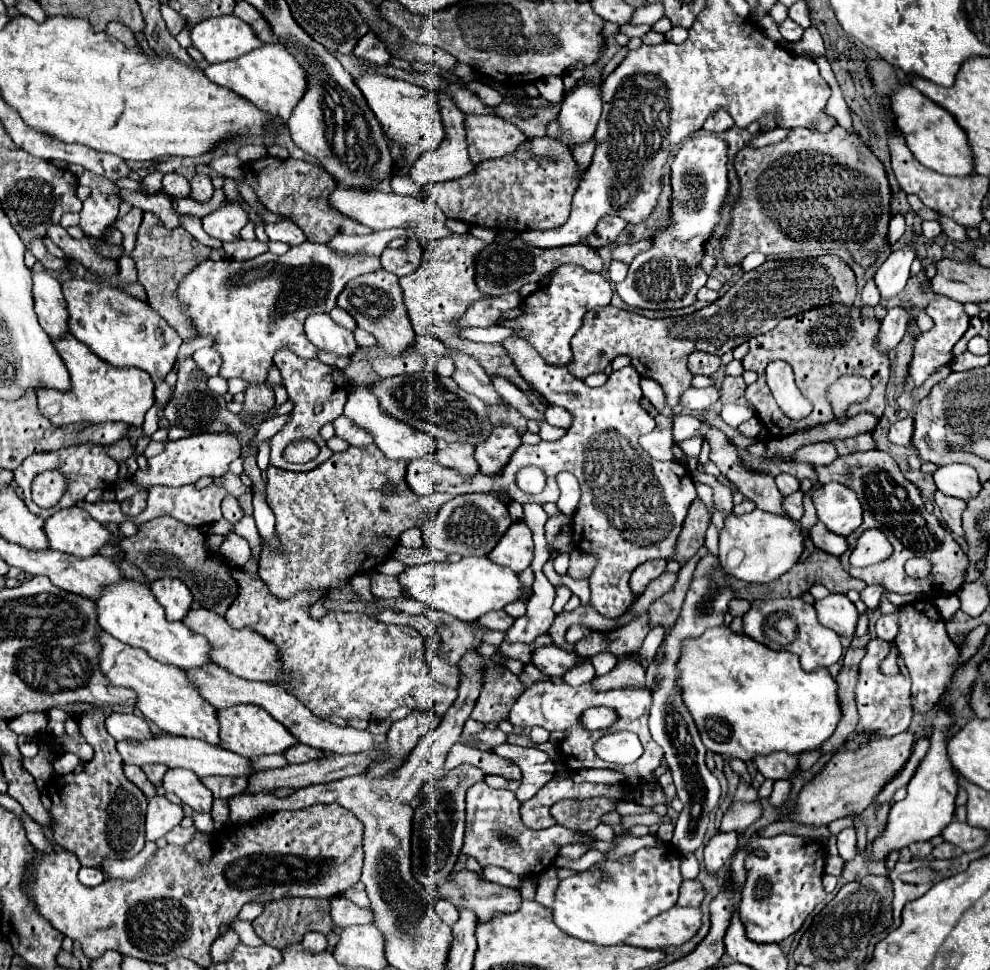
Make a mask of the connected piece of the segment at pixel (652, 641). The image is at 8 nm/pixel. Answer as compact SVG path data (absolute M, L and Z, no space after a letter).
M654 626L652 632L646 636L646 640L644 640L642 648L640 648L640 660L642 660L642 666L644 668L652 662L658 646L662 642L662 638L664 638L664 626Z

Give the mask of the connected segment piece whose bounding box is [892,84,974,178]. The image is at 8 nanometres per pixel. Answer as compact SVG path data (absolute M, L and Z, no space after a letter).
M900 84L896 94L892 96L892 114L896 120L896 126L906 136L908 148L914 152L916 160L930 170L936 170L944 176L972 176L974 174L974 154L968 144L968 136L964 128L956 122L956 118L926 98L922 92L918 92L912 86Z

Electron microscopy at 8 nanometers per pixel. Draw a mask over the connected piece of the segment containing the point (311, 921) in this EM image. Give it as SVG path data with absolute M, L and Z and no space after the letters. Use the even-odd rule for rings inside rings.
M284 898L276 902L266 902L264 912L252 922L256 934L270 946L282 950L290 942L300 942L306 932L322 932L328 934L334 930L334 922L330 918L328 910L328 900L324 898ZM272 924L274 924L274 934L272 934Z

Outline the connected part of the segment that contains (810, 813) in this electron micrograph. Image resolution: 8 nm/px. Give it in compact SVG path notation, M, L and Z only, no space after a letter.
M902 732L898 736L876 740L874 744L870 742L868 746L856 750L836 752L836 756L822 770L822 774L818 774L816 780L802 788L796 808L790 812L794 816L794 822L822 826L838 818L862 814L874 802L880 790L904 768L912 754L914 742L916 738L912 732Z

